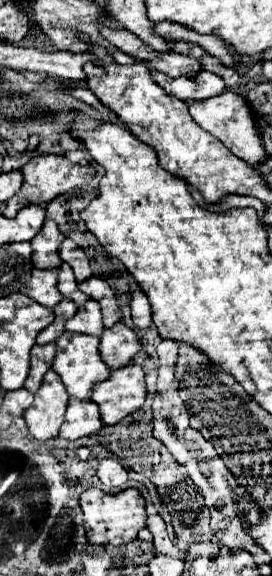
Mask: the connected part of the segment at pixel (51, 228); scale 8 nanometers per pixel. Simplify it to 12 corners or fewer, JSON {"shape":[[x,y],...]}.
{"shape":[[45,220],[33,238],[33,266],[59,268],[65,236]]}

